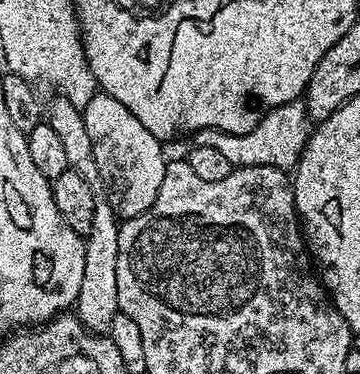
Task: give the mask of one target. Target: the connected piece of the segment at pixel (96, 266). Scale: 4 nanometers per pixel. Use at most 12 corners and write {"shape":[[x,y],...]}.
{"shape":[[54,95],[44,121],[92,187],[76,316],[109,334],[120,311],[120,218],[103,192],[82,111]]}

